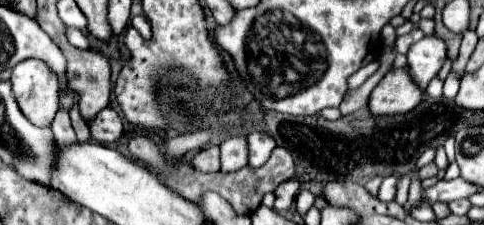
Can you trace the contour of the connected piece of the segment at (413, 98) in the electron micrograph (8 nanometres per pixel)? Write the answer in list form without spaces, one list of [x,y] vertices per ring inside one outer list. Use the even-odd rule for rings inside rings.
[[[391,69],[373,89],[369,97],[371,115],[399,115],[417,107],[423,99],[423,91],[413,83],[405,69]]]

